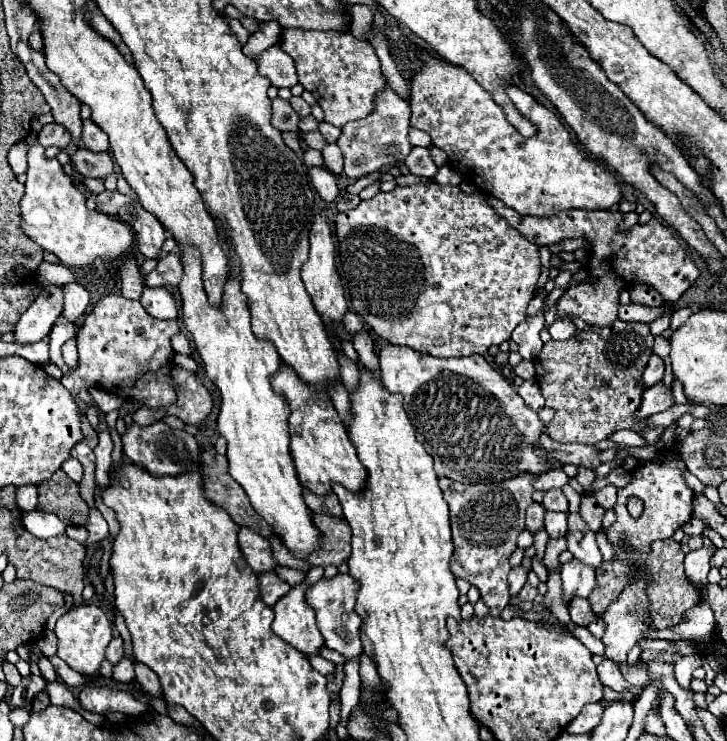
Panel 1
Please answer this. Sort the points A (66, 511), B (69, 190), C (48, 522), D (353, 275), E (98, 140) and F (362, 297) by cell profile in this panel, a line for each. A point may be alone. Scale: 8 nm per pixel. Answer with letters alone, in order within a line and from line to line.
A
B
C
D F
E

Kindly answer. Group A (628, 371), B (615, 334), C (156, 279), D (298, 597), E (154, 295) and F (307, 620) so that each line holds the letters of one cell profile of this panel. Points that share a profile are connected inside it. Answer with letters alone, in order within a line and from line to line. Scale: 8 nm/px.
A B
C
D F
E

